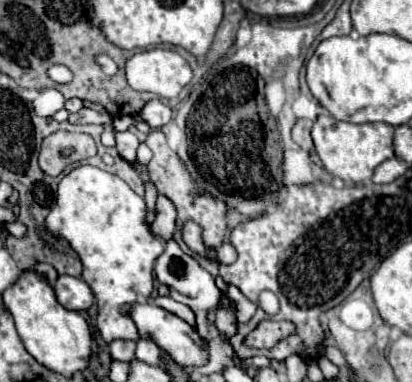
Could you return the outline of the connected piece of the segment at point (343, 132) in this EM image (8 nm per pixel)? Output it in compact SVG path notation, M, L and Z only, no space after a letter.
M319 116L313 124L311 136L325 170L341 178L345 184L359 184L363 180L369 180L381 162L393 158L393 132L395 128L385 122L351 124L335 120L333 116Z

